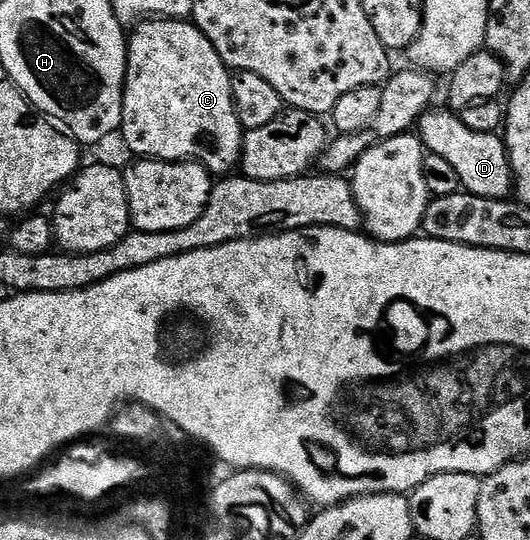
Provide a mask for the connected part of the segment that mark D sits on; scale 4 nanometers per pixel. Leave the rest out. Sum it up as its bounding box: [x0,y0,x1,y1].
[416,110,514,199]

